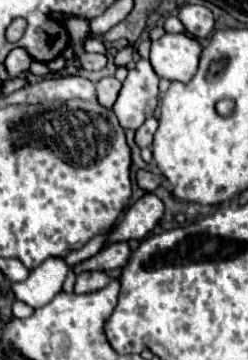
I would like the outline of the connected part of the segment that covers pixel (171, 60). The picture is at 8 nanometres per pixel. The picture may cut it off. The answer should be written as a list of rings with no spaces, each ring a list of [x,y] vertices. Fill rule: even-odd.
[[[167,33],[151,45],[151,65],[155,73],[169,81],[189,83],[199,67],[203,47],[185,33]]]

